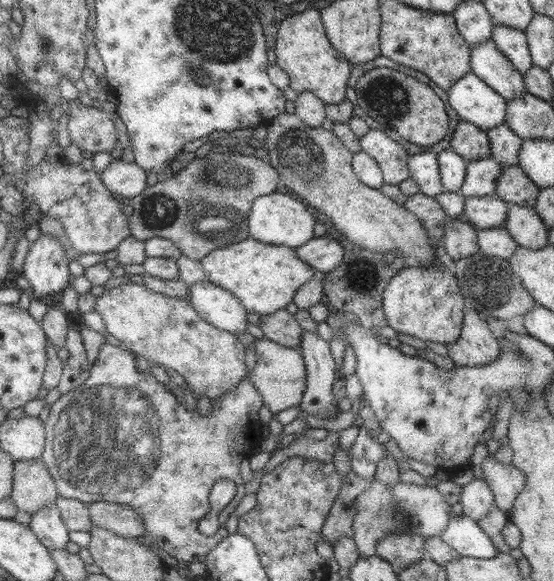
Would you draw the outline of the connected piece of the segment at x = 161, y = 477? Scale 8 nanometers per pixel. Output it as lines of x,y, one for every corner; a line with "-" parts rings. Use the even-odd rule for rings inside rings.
108,342
102,344
88,380
78,388
61,394
52,404
45,422
45,448
41,460
57,485
59,497
74,498
87,504
102,500
126,504
139,513
145,534
150,534
160,549
179,561
205,563
207,554
229,535
226,523
247,494
240,464
244,459
251,460
254,450
264,441
263,423
258,415
264,401
251,379
246,377
236,388
218,397
213,402
212,411
202,416
198,408
190,410
184,402
180,403
150,371
139,372
136,357
122,346
-
220,480
234,482
237,494
229,506
220,512
219,531
206,536
198,530
199,521
211,511
210,490

